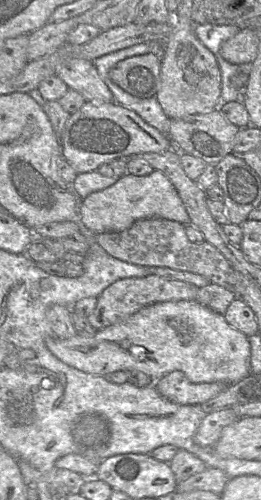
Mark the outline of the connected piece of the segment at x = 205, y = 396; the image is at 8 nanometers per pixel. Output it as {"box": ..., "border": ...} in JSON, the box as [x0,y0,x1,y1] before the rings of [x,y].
{"box":[155,370,228,405],"border":[[[179,370],[169,372],[155,381],[155,387],[161,396],[181,405],[203,404],[228,385],[224,382],[193,383]]]}

